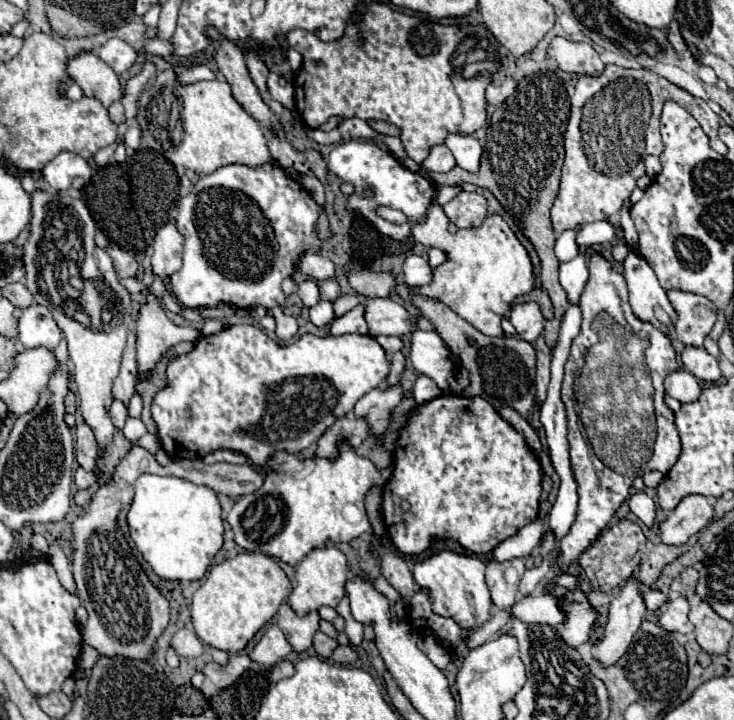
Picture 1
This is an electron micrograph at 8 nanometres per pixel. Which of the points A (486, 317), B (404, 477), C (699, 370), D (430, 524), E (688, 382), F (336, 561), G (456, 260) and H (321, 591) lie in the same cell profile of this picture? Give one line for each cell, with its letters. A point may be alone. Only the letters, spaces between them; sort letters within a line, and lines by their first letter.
A G
B D
C
E
F H

